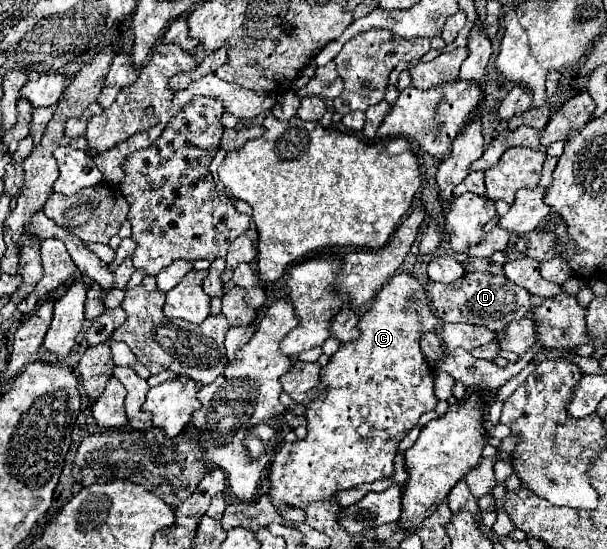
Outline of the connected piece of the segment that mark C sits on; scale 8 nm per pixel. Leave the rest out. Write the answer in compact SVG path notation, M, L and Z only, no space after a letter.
M398 273L394 275L374 297L372 301L372 307L362 315L360 323L358 323L358 329L360 329L360 337L352 343L346 343L342 345L332 357L330 357L330 363L326 367L322 367L322 373L320 373L320 381L324 383L324 391L320 391L308 405L306 405L306 411L304 411L304 417L308 421L308 435L304 439L296 439L294 443L284 443L280 447L280 451L276 453L272 465L270 465L270 497L272 497L272 503L278 507L278 505L292 505L292 507L300 507L304 509L308 503L312 501L322 501L322 499L330 499L332 495L340 493L340 491L348 491L348 489L354 489L362 483L374 483L374 481L380 481L380 479L388 479L392 477L394 473L394 457L396 457L396 451L398 451L398 443L400 439L418 423L420 415L434 409L438 405L438 399L434 395L434 371L432 367L426 363L422 351L420 351L420 339L428 333L428 331L436 331L436 325L438 325L438 317L436 313L432 313L430 309L430 301L428 301L428 293L424 289L424 285L410 273Z

